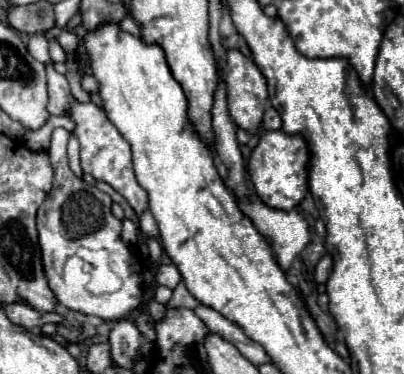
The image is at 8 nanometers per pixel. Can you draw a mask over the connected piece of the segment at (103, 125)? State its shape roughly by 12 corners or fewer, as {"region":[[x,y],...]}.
{"region":[[48,73],[48,111],[76,123],[80,165],[114,187],[138,215],[146,191],[130,145],[96,103],[76,101],[66,77]]}

